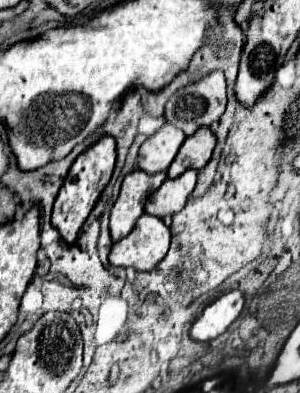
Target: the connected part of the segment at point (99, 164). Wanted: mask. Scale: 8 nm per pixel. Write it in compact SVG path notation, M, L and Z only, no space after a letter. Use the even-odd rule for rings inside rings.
M104 136L102 140L98 140L94 146L90 146L86 152L82 152L76 162L72 164L64 186L60 188L56 202L54 202L54 210L52 210L52 226L60 232L60 238L66 244L76 244L78 234L82 230L82 224L86 222L88 214L94 208L94 200L100 198L102 190L106 188L106 184L112 178L112 170L114 170L114 162L116 162L116 144L114 138Z

